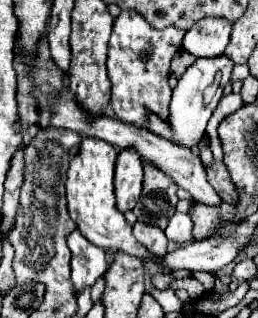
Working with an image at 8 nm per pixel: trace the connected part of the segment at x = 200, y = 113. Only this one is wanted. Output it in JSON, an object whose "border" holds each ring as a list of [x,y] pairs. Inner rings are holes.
{"border":[[[221,55],[221,57],[213,57],[213,59],[197,59],[187,71],[185,75],[179,79],[177,87],[173,89],[173,99],[171,99],[171,105],[169,105],[169,125],[171,125],[171,131],[173,131],[173,139],[175,145],[183,145],[187,149],[193,149],[201,137],[205,135],[205,127],[207,127],[207,121],[213,113],[213,109],[217,107],[219,99],[221,99],[221,91],[223,91],[223,85],[229,81],[231,77],[231,71],[233,71],[233,63]],[[217,73],[221,75],[219,81],[217,81]],[[213,87],[213,93],[209,97],[205,97],[205,91]]]}

